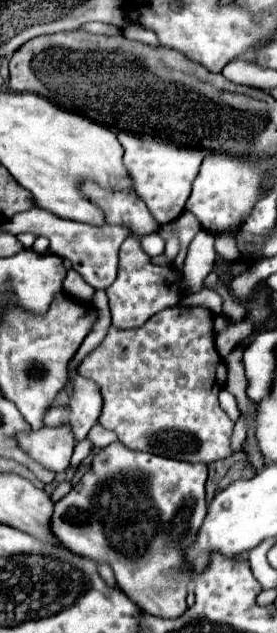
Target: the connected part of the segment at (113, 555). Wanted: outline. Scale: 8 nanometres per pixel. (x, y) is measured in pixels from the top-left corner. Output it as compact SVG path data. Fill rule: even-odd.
M117 441L101 449L93 457L93 465L83 479L55 503L51 529L73 553L97 563L109 563L115 573L117 587L143 611L157 617L179 617L187 609L185 597L191 581L191 567L185 561L185 549L197 539L197 531L207 515L205 481L207 465L193 465L153 453L133 451Z

